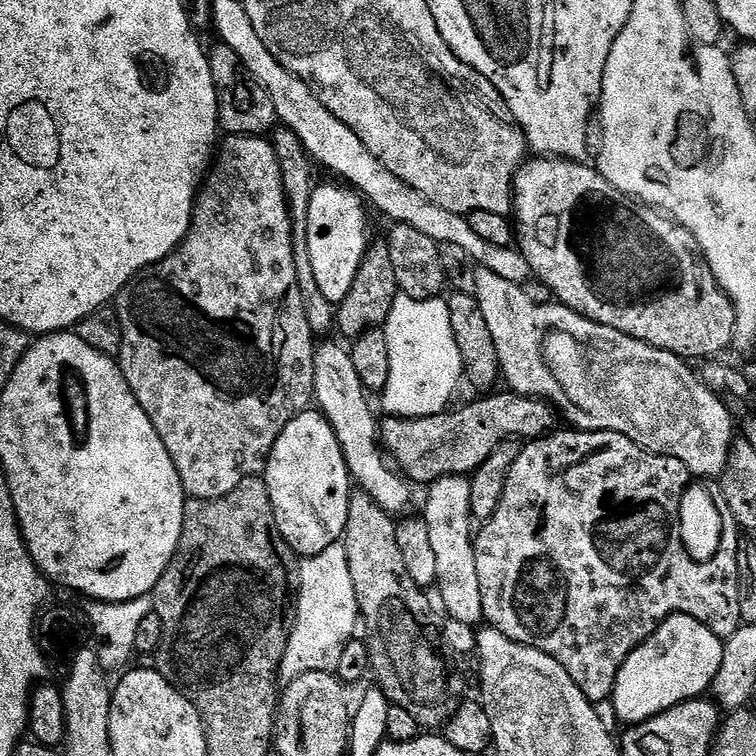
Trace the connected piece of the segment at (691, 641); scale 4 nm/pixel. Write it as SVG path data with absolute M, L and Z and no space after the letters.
M673 614L665 618L649 640L644 640L618 670L610 705L621 725L641 724L683 700L703 697L711 689L722 666L724 640L692 616Z

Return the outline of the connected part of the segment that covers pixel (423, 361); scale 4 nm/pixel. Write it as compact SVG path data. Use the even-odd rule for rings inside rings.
M398 294L390 310L388 320L382 326L386 342L390 342L390 382L386 382L382 399L388 416L404 416L408 420L423 416L436 416L453 403L452 395L464 380L462 354L458 354L458 342L454 342L454 329L450 327L450 310L444 298L419 300Z

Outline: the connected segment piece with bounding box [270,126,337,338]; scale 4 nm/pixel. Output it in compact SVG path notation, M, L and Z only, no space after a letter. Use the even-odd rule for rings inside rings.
M283 126L277 127L270 136L272 149L278 158L278 166L282 170L282 186L288 199L288 213L292 219L292 241L294 242L294 266L298 274L298 290L302 294L302 310L306 310L306 322L310 322L313 333L324 338L328 331L336 328L337 305L329 302L314 278L314 266L310 266L310 246L308 245L308 211L314 181L312 168L314 161L308 151L302 146L298 134Z

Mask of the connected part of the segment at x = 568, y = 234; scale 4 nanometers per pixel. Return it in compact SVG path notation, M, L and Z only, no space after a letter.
M532 158L521 167L516 173L514 181L514 228L518 233L518 250L526 258L526 262L532 267L535 279L540 279L559 303L572 308L578 314L598 322L602 326L610 326L627 336L638 338L655 348L661 348L672 352L682 360L689 362L703 361L705 358L716 358L719 352L733 347L734 326L736 325L736 311L732 305L731 298L720 289L720 283L714 278L710 266L699 248L696 246L696 239L689 234L680 224L676 223L671 216L653 210L649 205L641 204L640 201L622 194L591 163L577 162L574 160L561 160L559 158Z

